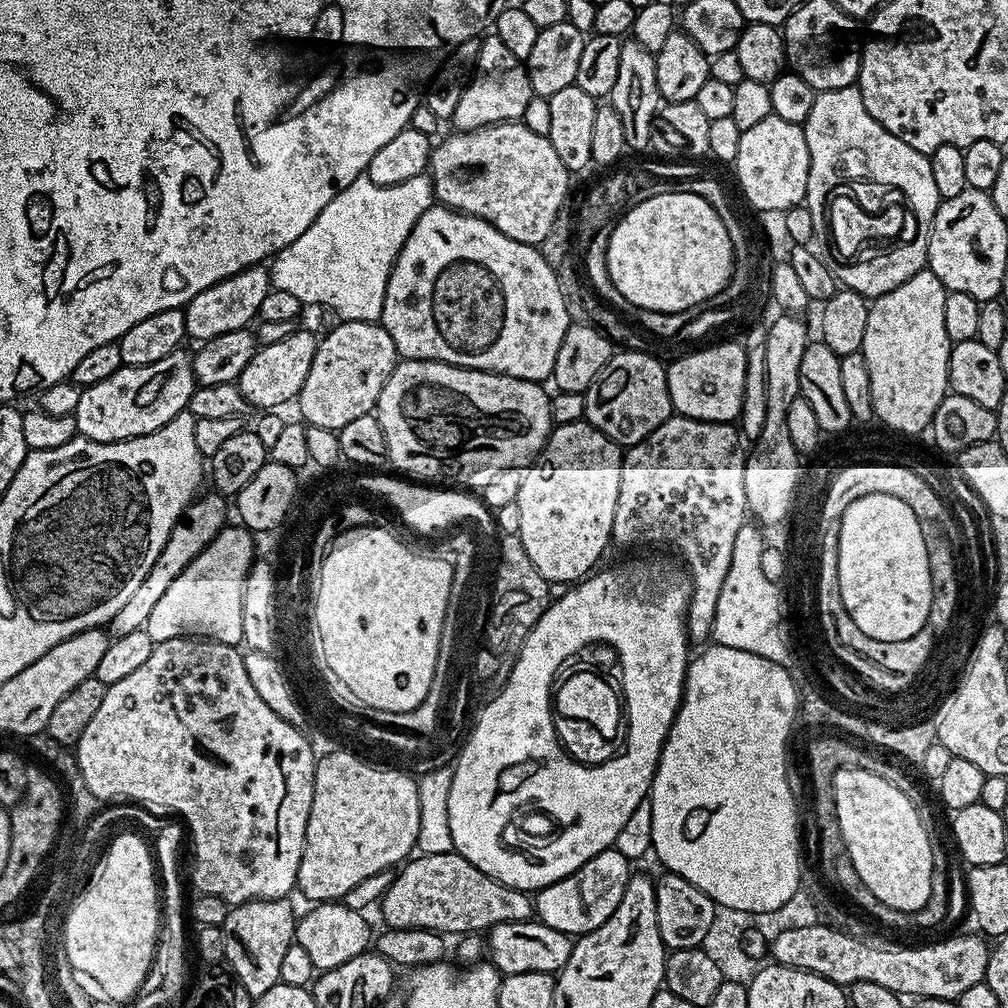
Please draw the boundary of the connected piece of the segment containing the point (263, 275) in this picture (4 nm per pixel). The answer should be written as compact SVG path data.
M264 266L247 268L206 290L202 290L184 308L186 333L196 342L218 338L218 334L230 334L230 330L248 328L251 320L255 321L260 314L262 301L273 289L269 269Z

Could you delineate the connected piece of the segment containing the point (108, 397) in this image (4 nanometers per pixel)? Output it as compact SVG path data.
M184 350L171 352L166 358L158 358L158 362L150 362L146 366L125 366L119 368L110 378L102 378L102 382L94 382L89 388L81 391L78 406L75 410L77 433L85 440L94 442L118 442L129 440L135 436L145 436L170 422L182 411L185 411L198 387L196 376L192 372L192 357Z

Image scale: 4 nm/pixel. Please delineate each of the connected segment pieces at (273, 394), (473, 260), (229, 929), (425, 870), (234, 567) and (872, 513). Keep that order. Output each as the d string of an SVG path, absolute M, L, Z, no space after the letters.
M294 330L282 342L274 342L257 347L254 358L242 370L238 381L240 393L246 398L249 406L256 410L276 410L279 404L288 404L297 399L306 382L306 374L310 374L310 365L314 362L318 336L312 332Z
M433 203L431 208L425 210L422 218L418 218L418 222L414 222L414 230L410 230L410 234L406 238L406 242L402 246L402 250L398 254L398 258L392 263L392 273L386 282L386 294L384 295L384 305L382 306L382 314L379 323L384 325L385 330L390 334L390 338L396 347L397 357L405 360L440 360L444 364L453 364L459 368L477 368L483 372L502 372L505 376L513 376L514 378L522 378L523 380L535 380L544 382L549 379L554 370L554 358L558 358L558 346L562 346L562 338L566 338L566 330L570 323L568 319L568 307L562 298L562 290L560 289L560 279L556 276L556 269L552 268L546 262L546 258L542 258L539 247L523 244L522 242L514 242L514 238L506 238L506 234L502 234L491 224L477 216L467 216L465 212L456 212L452 208L445 208L443 204Z
M291 899L251 900L229 907L228 917L222 925L224 960L237 982L255 998L266 994L280 983L282 958L296 939L298 912L292 909Z
M455 850L446 854L413 855L393 875L392 885L378 901L379 908L381 914L384 915L386 922L384 924L389 929L425 928L441 934L449 934L448 932L484 934L494 926L498 926L499 923L522 923L531 921L534 916L534 900L529 893L506 886L502 882L490 878L490 874L482 874L482 870L478 870L478 866L474 866L469 860L462 858Z
M243 526L235 527L223 527L202 550L202 554L198 554L198 558L194 558L194 562L190 562L190 566L186 566L186 570L182 570L174 582L170 582L146 625L153 645L179 636L217 640L233 646L243 641L242 590L254 563L254 536Z
M866 494L866 498L858 498L858 502L850 502L850 506L846 506L846 510L840 515L838 521L838 583L841 586L841 598L845 610L849 612L850 618L854 620L858 629L870 639L884 643L902 642L911 640L914 634L925 631L932 597L930 594L930 562L924 541L924 524L916 517L914 510L906 506L906 502L901 502L898 498L890 498L890 494Z

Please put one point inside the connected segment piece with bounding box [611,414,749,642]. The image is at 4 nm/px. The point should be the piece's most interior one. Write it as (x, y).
(682, 487)

